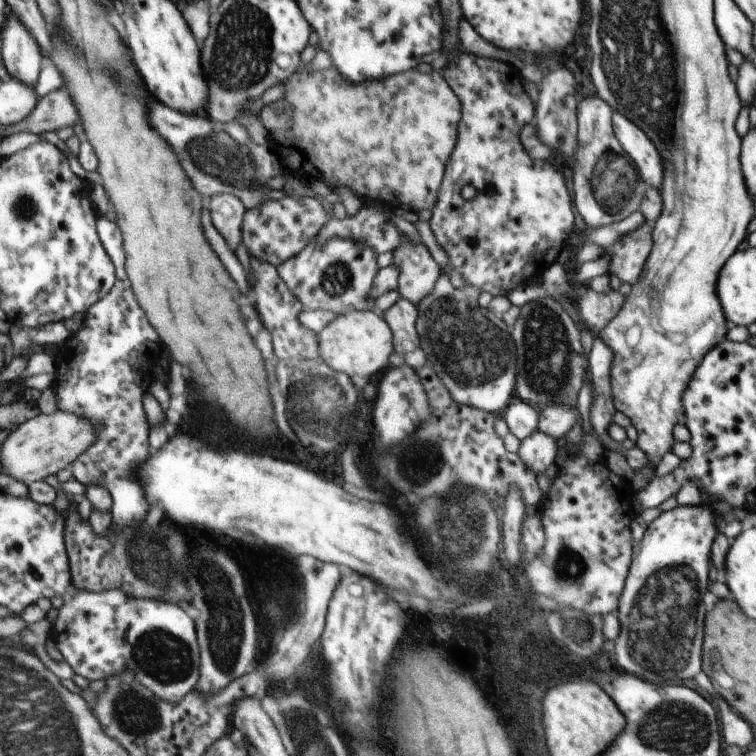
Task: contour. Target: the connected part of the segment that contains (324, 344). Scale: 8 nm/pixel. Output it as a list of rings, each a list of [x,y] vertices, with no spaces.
[[[352,310],[338,315],[317,336],[322,360],[332,370],[346,374],[360,390],[366,387],[366,382],[370,382],[374,374],[385,372],[391,366],[390,356],[394,351],[392,330],[378,310]]]

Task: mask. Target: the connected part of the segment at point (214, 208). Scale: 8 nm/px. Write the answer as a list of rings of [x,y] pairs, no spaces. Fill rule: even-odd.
[[[230,193],[214,195],[210,200],[210,214],[216,230],[234,250],[242,242],[241,224],[245,214],[244,204],[238,196]]]

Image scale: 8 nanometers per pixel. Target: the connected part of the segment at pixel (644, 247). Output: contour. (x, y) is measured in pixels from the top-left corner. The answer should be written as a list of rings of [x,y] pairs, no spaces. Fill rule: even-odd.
[[[647,222],[634,232],[628,232],[620,240],[616,240],[612,247],[607,249],[610,255],[608,274],[614,274],[622,282],[636,284],[652,250],[652,231],[652,225]]]

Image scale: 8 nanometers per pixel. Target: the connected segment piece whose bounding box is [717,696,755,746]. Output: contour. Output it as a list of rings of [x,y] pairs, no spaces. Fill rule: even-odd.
[[[717,696],[718,707],[720,708],[720,724],[721,724],[721,736],[724,741],[724,746],[736,746],[742,745],[744,742],[748,744],[754,744],[754,731],[752,726],[740,716],[737,712],[734,712],[728,702],[724,698]]]

